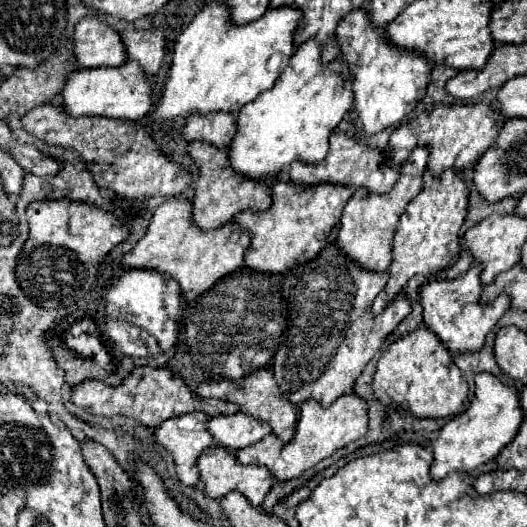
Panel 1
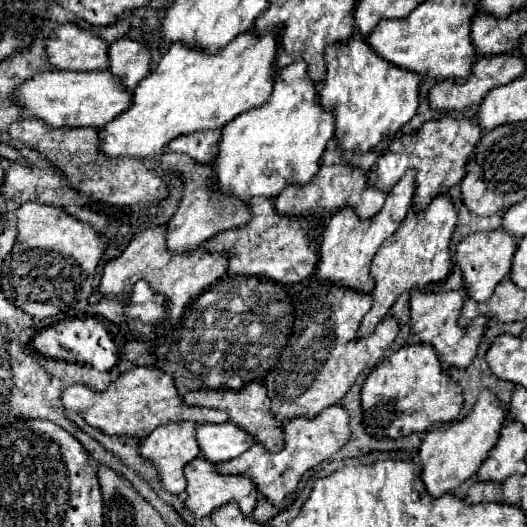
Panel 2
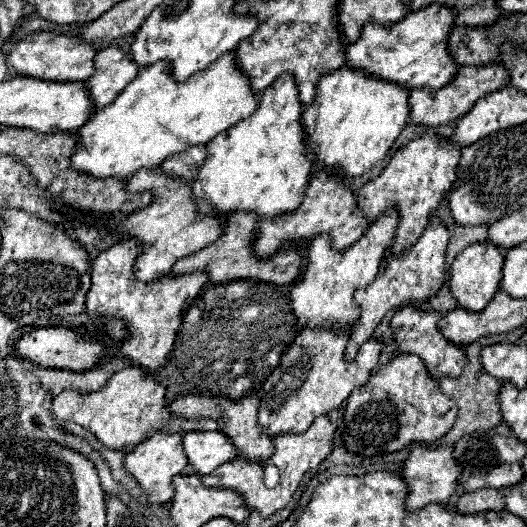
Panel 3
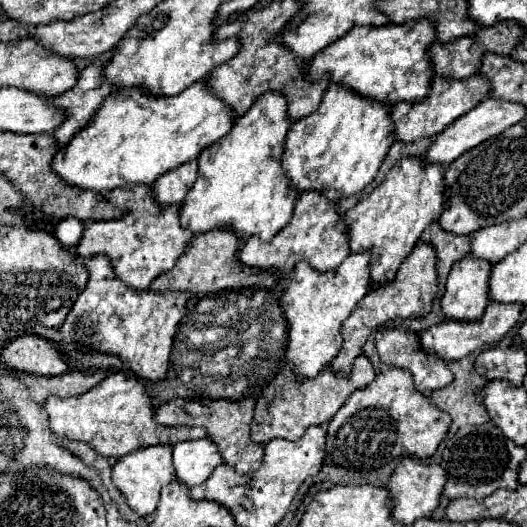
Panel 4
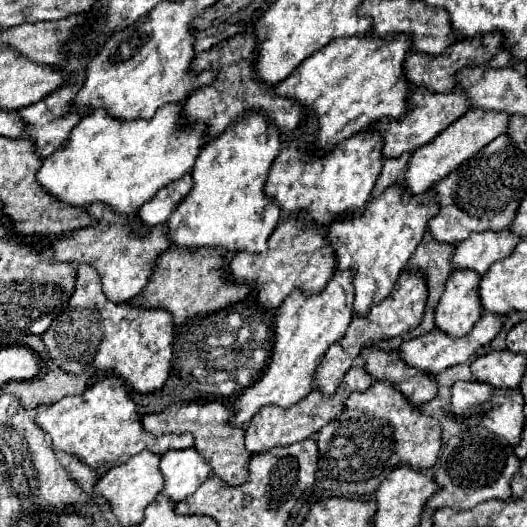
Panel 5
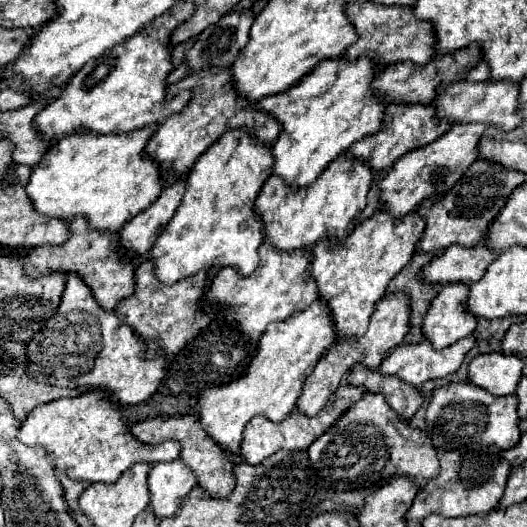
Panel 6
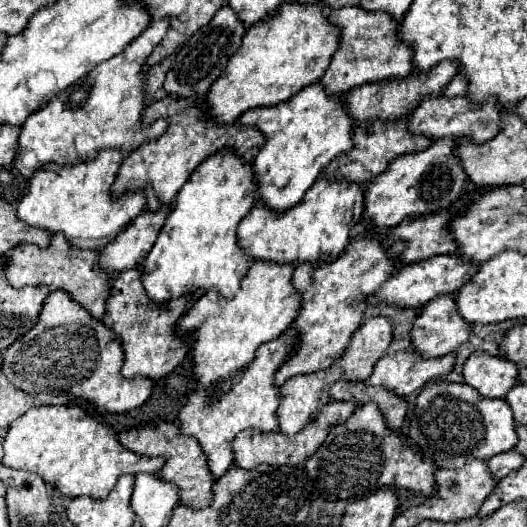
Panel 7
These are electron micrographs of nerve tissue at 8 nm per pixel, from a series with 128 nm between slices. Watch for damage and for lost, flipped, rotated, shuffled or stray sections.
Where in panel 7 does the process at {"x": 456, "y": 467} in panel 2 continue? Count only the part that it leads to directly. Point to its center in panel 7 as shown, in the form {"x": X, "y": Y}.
{"x": 368, "y": 523}

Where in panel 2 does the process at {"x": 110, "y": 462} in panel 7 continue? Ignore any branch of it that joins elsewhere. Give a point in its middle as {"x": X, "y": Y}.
{"x": 141, "y": 399}

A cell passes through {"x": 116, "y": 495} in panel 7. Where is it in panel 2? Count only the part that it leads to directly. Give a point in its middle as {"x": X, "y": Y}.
{"x": 170, "y": 448}

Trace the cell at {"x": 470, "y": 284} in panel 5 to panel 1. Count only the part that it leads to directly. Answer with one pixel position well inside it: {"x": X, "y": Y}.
{"x": 496, "y": 243}

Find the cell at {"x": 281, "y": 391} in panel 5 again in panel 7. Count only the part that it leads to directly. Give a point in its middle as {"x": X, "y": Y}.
{"x": 251, "y": 405}

